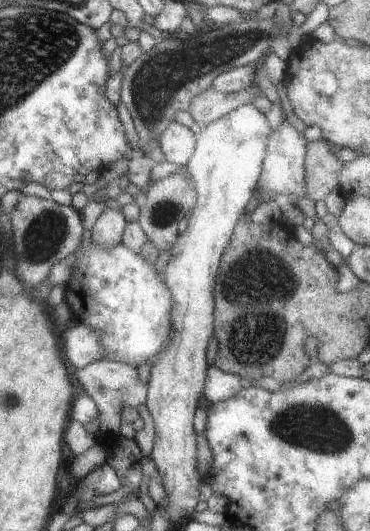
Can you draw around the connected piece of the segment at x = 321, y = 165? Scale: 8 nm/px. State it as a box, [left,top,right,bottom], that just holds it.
[304,139,343,202]

